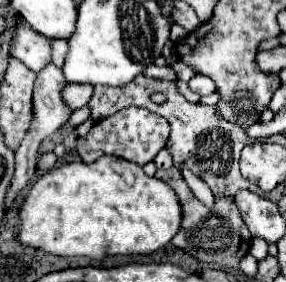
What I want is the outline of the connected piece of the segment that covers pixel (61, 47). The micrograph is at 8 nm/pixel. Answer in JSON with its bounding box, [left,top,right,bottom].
[49,39,67,67]

